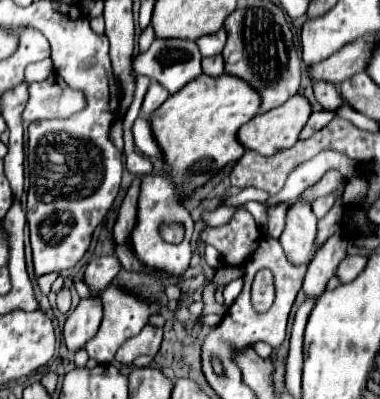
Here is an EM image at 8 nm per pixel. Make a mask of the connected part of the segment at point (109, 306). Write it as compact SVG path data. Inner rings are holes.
M115 283L103 291L101 301L103 301L103 321L97 335L85 345L85 351L89 353L89 357L97 359L99 363L111 363L117 353L117 347L123 345L127 339L135 337L147 325L149 317L159 311L159 303L147 303L145 299L139 299L137 295L129 293L127 289Z

